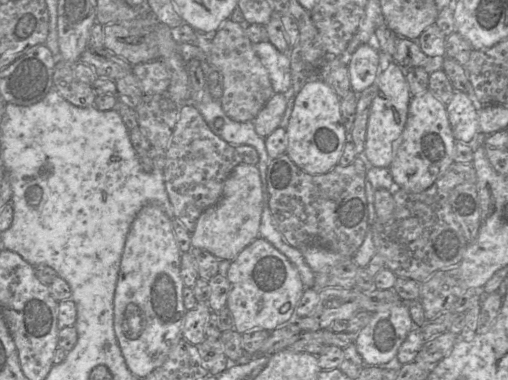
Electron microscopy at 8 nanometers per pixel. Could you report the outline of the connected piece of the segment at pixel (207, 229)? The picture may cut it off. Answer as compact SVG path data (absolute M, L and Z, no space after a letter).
M239 164L226 179L219 202L206 209L198 218L191 234L191 245L210 252L219 260L233 261L246 246L259 237L262 211L263 195L258 167Z

